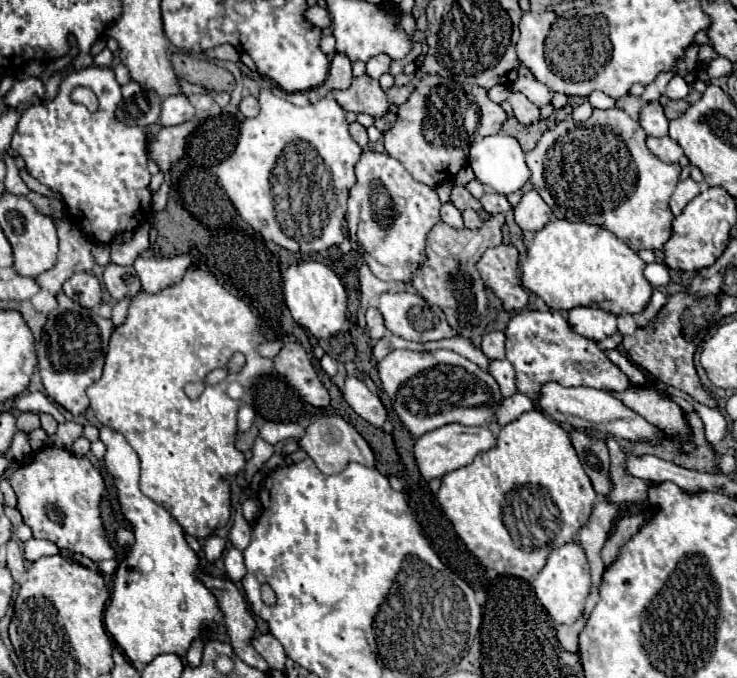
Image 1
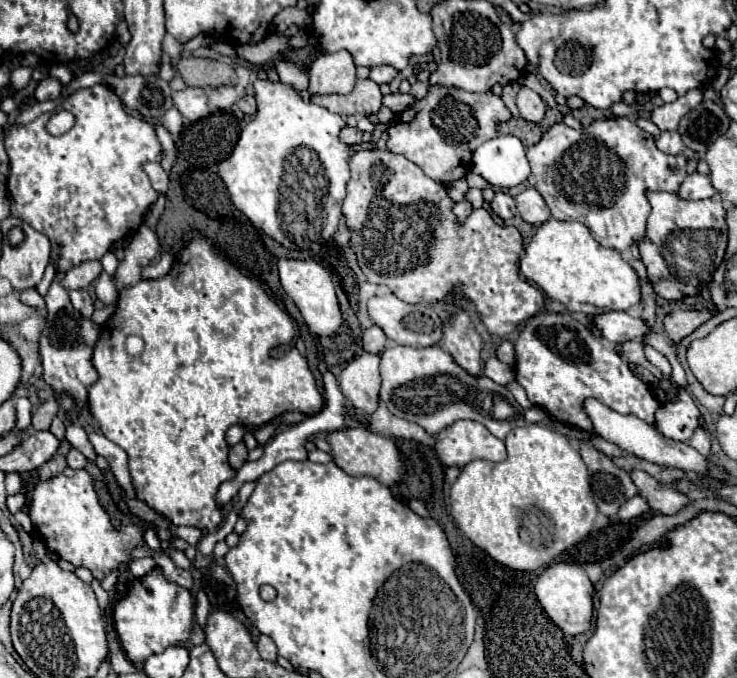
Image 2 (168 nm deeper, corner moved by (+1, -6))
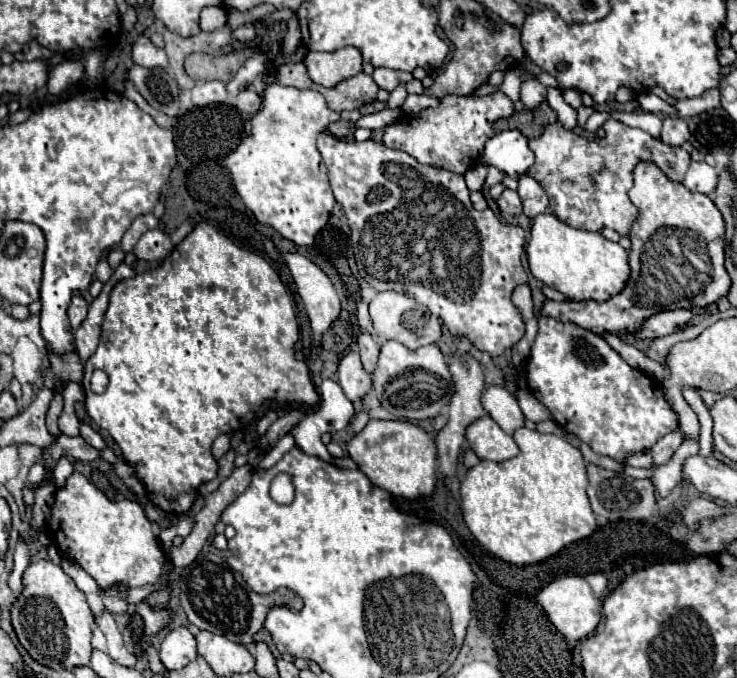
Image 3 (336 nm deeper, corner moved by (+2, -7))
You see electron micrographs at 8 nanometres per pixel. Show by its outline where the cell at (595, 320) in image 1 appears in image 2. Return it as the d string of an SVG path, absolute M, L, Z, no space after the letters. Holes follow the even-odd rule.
M603 312L595 316L595 324L601 328L603 336L609 342L629 342L643 338L649 332L649 326L643 318L633 318L627 312Z

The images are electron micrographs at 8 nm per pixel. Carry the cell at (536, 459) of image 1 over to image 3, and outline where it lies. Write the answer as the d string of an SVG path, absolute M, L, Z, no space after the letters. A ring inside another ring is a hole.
M528 427L516 429L514 441L520 447L520 453L514 459L502 463L480 461L466 473L464 481L460 483L462 517L470 533L480 541L486 551L506 563L528 565L544 561L556 555L566 545L592 535L592 531L596 529L596 517L590 509L590 501L586 495L588 477L584 459L576 447L572 447L564 437L544 435Z

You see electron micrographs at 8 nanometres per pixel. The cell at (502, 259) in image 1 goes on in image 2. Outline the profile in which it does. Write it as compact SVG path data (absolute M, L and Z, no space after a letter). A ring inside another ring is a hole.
M357 150L349 156L351 178L347 182L347 196L343 200L343 214L351 230L351 244L357 254L359 268L373 284L385 284L397 298L409 304L445 302L451 298L451 288L463 292L463 296L475 306L487 332L499 338L513 334L521 322L533 318L545 304L543 292L529 284L519 274L519 252L523 250L523 238L515 226L499 226L485 208L473 210L463 222L453 214L455 202L449 198L447 188L431 180L417 164L391 150ZM423 230L429 232L429 240L423 238ZM455 278L455 280L453 280Z

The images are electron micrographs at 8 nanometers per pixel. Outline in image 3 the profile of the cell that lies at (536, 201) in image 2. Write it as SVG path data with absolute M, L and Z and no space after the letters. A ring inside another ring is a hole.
M520 175L520 187L518 187L518 195L522 199L522 207L524 207L524 215L534 219L540 213L548 211L548 195L544 193L542 185L538 181L534 181L530 175Z

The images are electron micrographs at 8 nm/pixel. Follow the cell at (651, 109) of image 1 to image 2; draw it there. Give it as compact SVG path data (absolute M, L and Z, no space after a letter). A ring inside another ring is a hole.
M699 88L697 90L689 90L689 94L677 98L675 102L655 108L651 112L651 122L655 122L655 126L659 130L675 130L679 126L679 120L687 112L691 112L701 100L703 100L703 92Z

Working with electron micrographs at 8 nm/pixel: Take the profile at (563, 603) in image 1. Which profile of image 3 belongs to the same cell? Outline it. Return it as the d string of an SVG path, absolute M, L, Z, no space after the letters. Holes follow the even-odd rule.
M564 575L554 581L550 581L540 593L538 593L538 603L546 611L548 619L552 625L568 639L568 641L578 641L586 635L590 635L600 619L602 619L602 601L594 597L588 581L582 575Z

